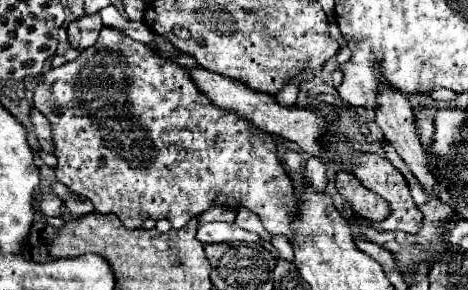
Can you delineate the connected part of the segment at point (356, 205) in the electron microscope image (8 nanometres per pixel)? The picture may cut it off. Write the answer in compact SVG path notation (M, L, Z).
M342 170L334 176L334 182L336 182L336 190L348 202L348 206L352 208L352 212L358 218L364 218L364 220L370 220L370 222L380 222L390 214L388 204L378 194L364 188L356 180L354 174Z

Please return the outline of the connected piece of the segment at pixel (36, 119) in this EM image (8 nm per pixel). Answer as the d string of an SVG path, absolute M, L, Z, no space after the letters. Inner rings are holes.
M36 108L30 112L30 120L32 120L32 124L34 124L34 130L36 130L36 136L38 136L38 140L40 140L40 146L46 150L46 152L50 152L50 154L54 154L54 142L52 142L52 128L50 128L50 122L46 120L46 116L42 116Z

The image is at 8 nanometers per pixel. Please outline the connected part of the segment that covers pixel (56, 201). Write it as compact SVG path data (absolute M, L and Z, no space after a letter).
M42 194L38 198L38 208L44 216L60 216L62 214L62 200L54 194Z

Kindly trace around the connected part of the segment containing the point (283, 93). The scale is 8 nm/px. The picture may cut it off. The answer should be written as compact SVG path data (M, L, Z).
M292 76L276 94L276 102L280 106L290 106L296 102L296 96L298 96L298 90L300 90L300 78L298 76Z

